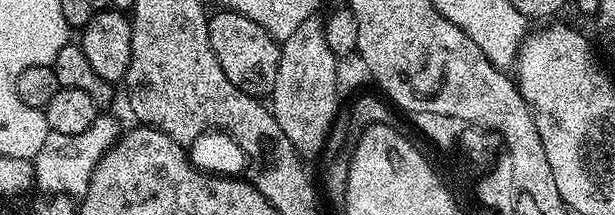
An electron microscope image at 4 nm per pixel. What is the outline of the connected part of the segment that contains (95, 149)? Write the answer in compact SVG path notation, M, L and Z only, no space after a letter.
M97 113L89 129L80 134L63 134L50 130L45 145L35 158L35 185L43 195L82 198L89 189L90 178L104 153L120 139L124 125L112 114Z

